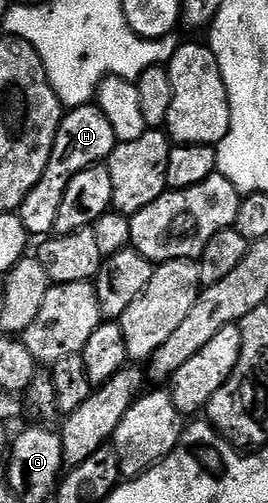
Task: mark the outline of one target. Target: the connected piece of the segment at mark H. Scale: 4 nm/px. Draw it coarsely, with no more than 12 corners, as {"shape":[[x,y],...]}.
{"shape":[[91,102],[63,115],[48,166],[18,207],[31,237],[51,235],[80,170],[119,143]]}

